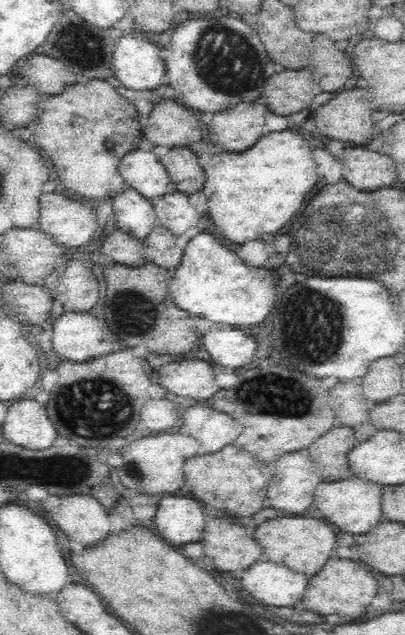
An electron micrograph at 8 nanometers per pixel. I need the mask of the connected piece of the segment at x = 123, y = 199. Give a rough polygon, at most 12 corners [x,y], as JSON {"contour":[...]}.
{"contour":[[133,188],[113,195],[118,229],[137,239],[160,225]]}

